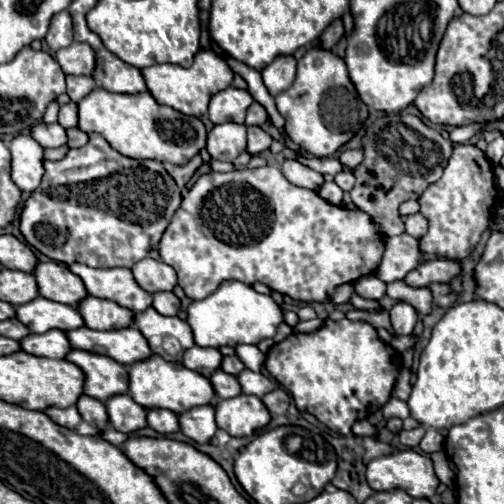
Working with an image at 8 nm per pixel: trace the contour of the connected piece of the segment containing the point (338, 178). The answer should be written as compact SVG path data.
M338 172L334 176L334 182L344 190L344 192L350 192L352 186L354 186L354 174L352 172Z

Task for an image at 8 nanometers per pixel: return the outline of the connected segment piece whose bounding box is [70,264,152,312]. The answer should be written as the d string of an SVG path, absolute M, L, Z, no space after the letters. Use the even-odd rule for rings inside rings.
M72 264L70 270L84 282L90 296L112 300L132 312L142 312L152 304L152 294L144 292L128 268L90 268Z

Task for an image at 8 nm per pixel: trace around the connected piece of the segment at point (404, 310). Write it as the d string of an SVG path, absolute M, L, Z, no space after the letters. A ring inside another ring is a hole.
M396 302L390 310L390 320L392 320L392 328L396 334L412 334L412 328L418 320L418 314L410 304Z

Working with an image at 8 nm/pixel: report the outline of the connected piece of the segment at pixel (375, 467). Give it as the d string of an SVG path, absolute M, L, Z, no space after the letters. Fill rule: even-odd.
M414 450L374 458L368 464L366 480L372 490L402 488L414 498L430 498L438 486L430 456Z

